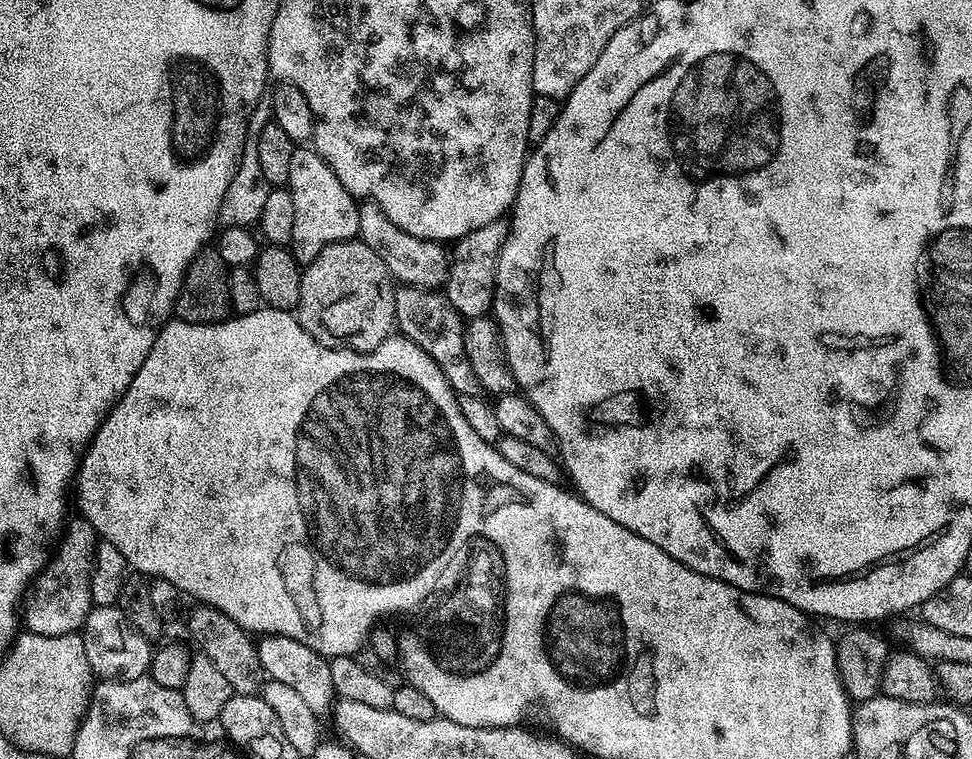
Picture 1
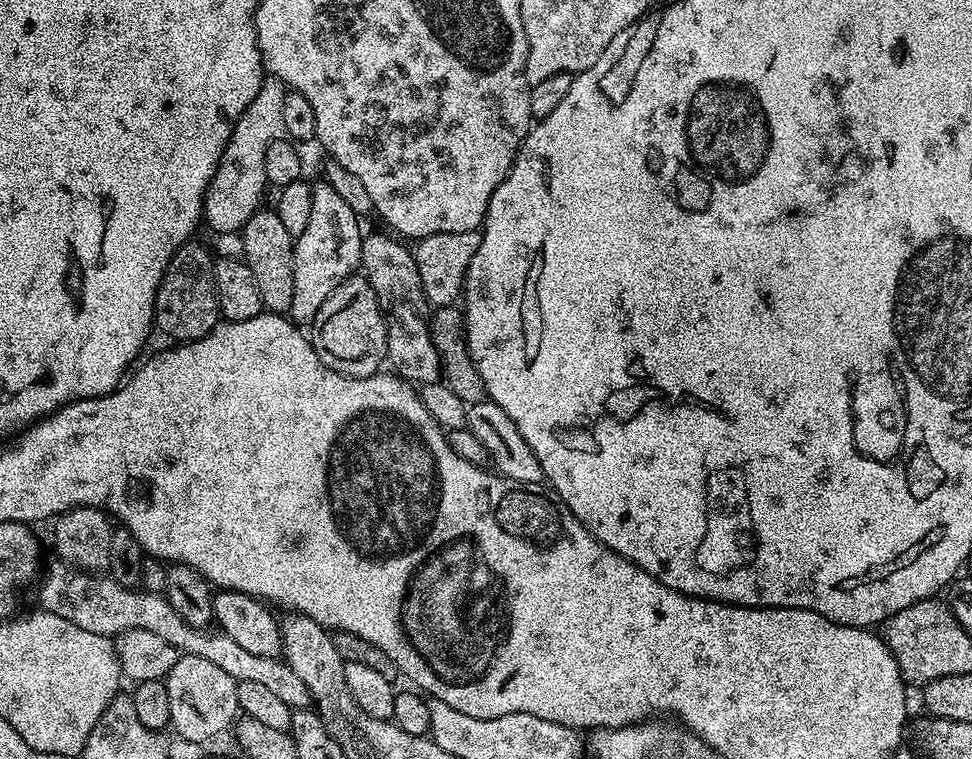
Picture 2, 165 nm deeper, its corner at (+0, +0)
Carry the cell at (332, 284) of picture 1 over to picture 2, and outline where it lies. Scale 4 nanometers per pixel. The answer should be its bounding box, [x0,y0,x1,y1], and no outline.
[310,274,388,378]

